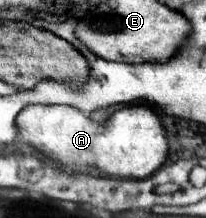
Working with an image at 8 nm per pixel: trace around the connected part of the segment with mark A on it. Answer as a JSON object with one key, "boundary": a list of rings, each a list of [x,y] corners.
{"boundary":[[[31,104],[17,116],[17,138],[31,144],[47,158],[63,166],[95,164],[109,176],[147,178],[159,170],[169,154],[167,130],[151,106],[131,104],[119,108],[107,122],[93,122],[73,106],[43,106]]]}

